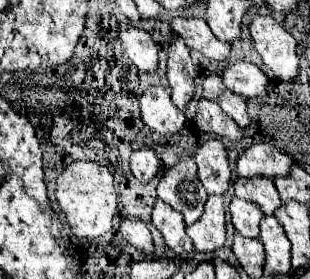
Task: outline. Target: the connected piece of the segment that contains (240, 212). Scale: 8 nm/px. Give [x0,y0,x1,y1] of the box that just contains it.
[229,197,265,239]

